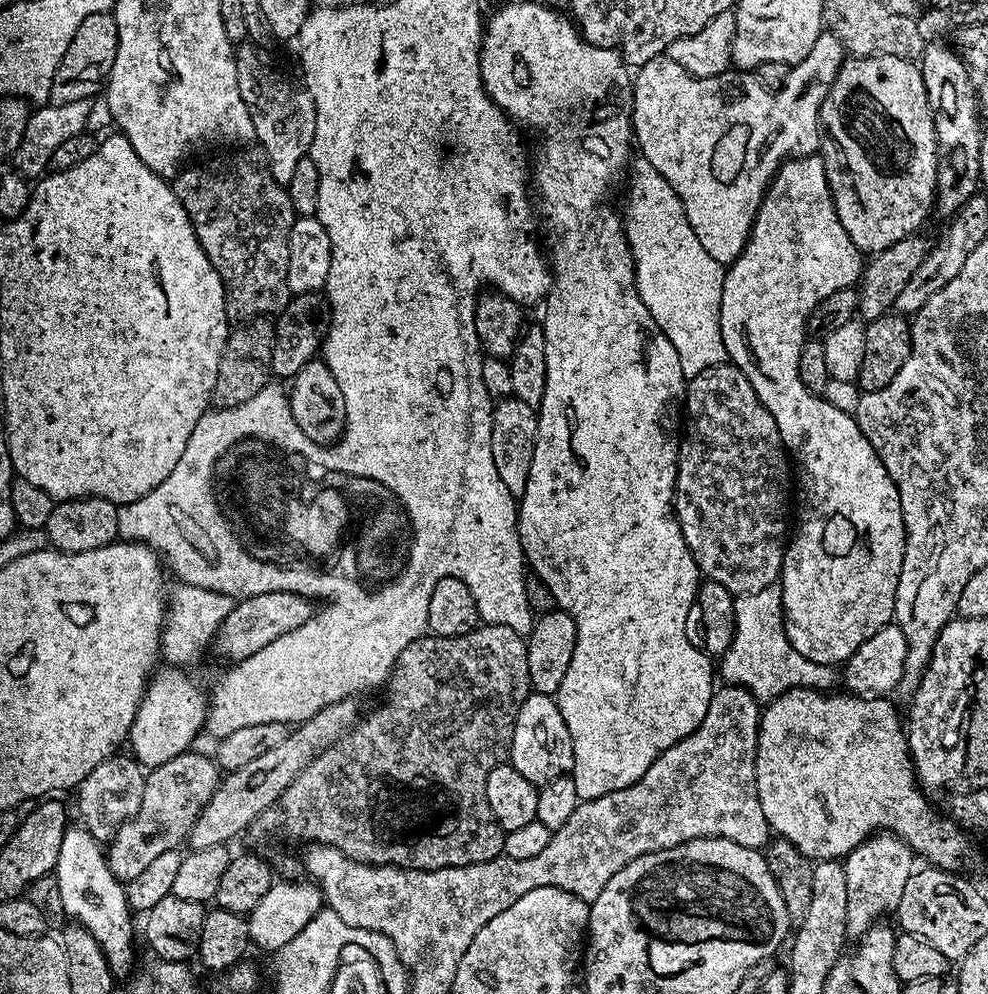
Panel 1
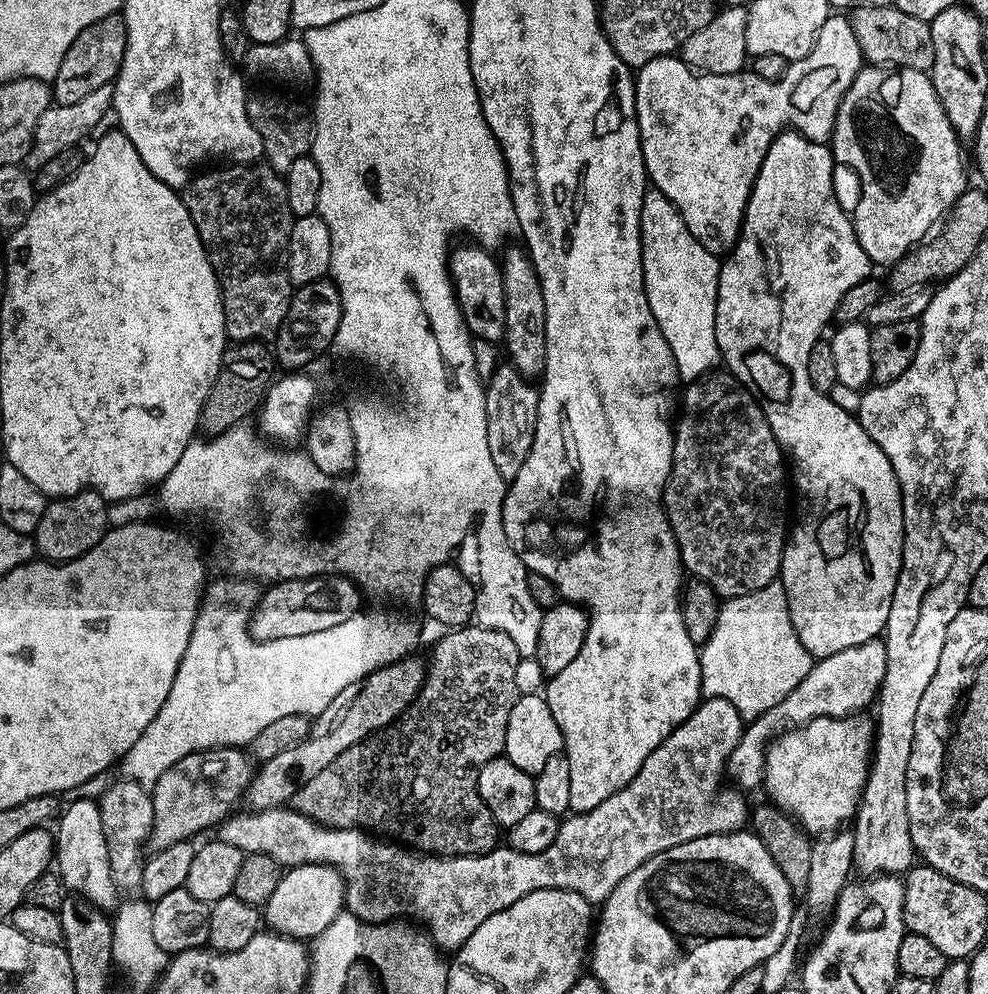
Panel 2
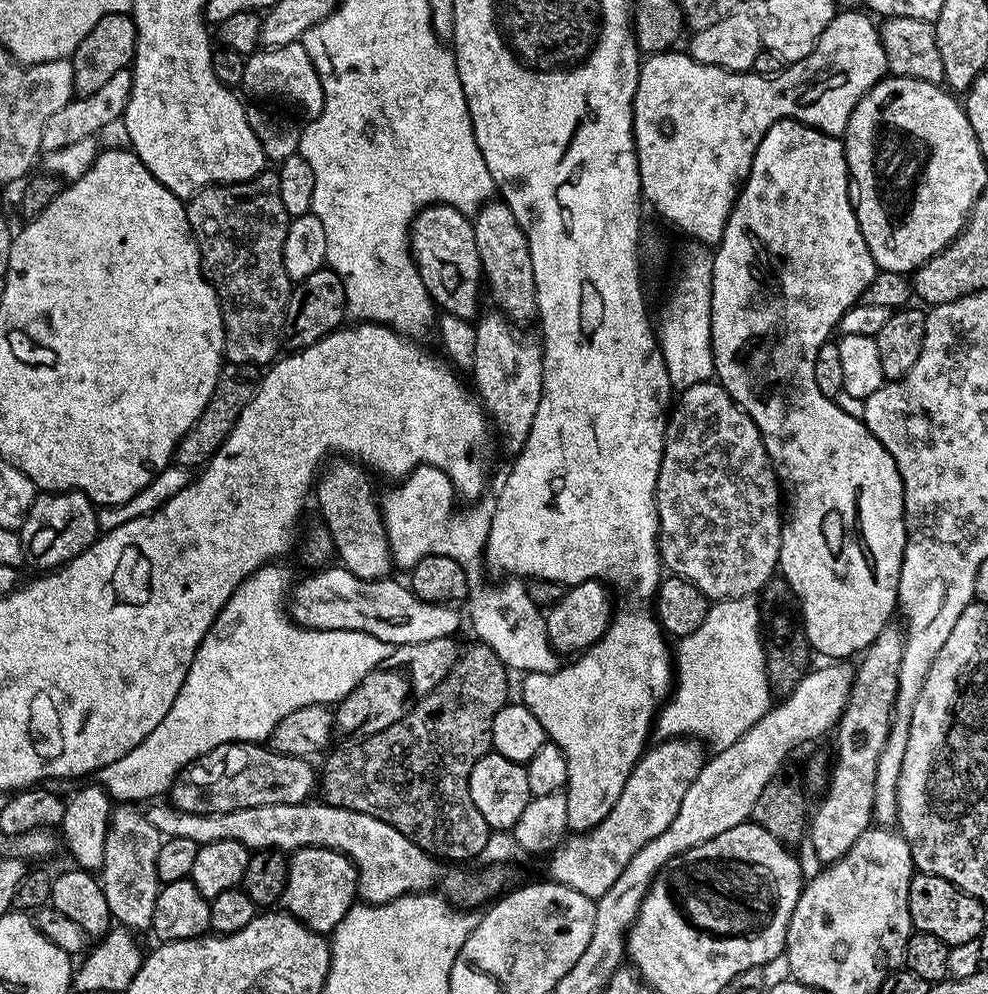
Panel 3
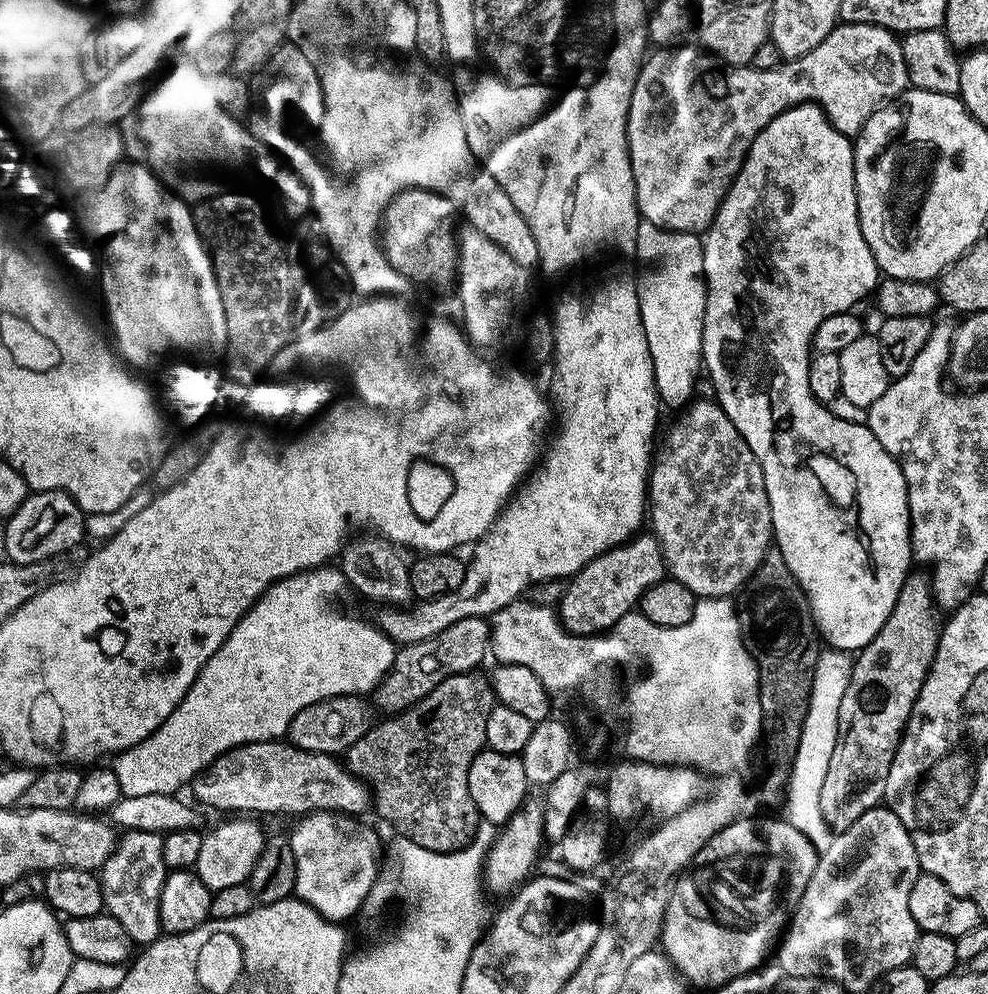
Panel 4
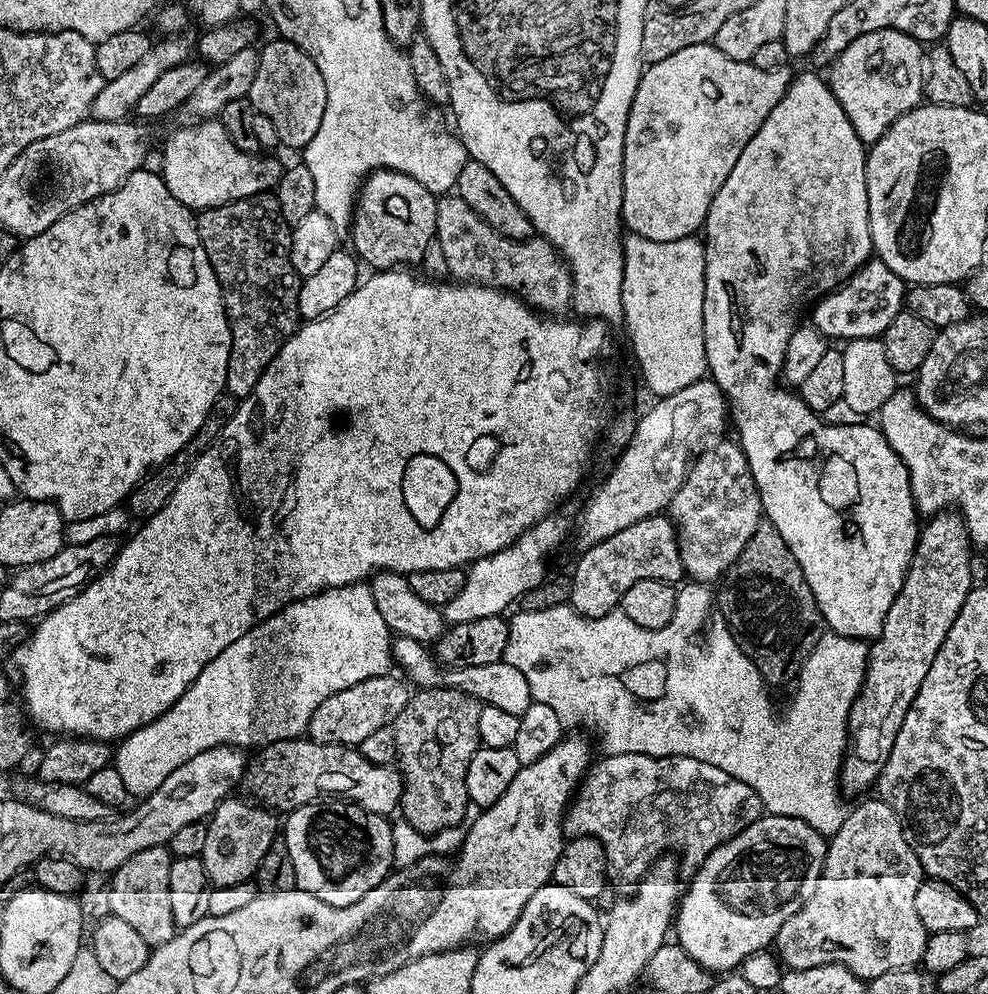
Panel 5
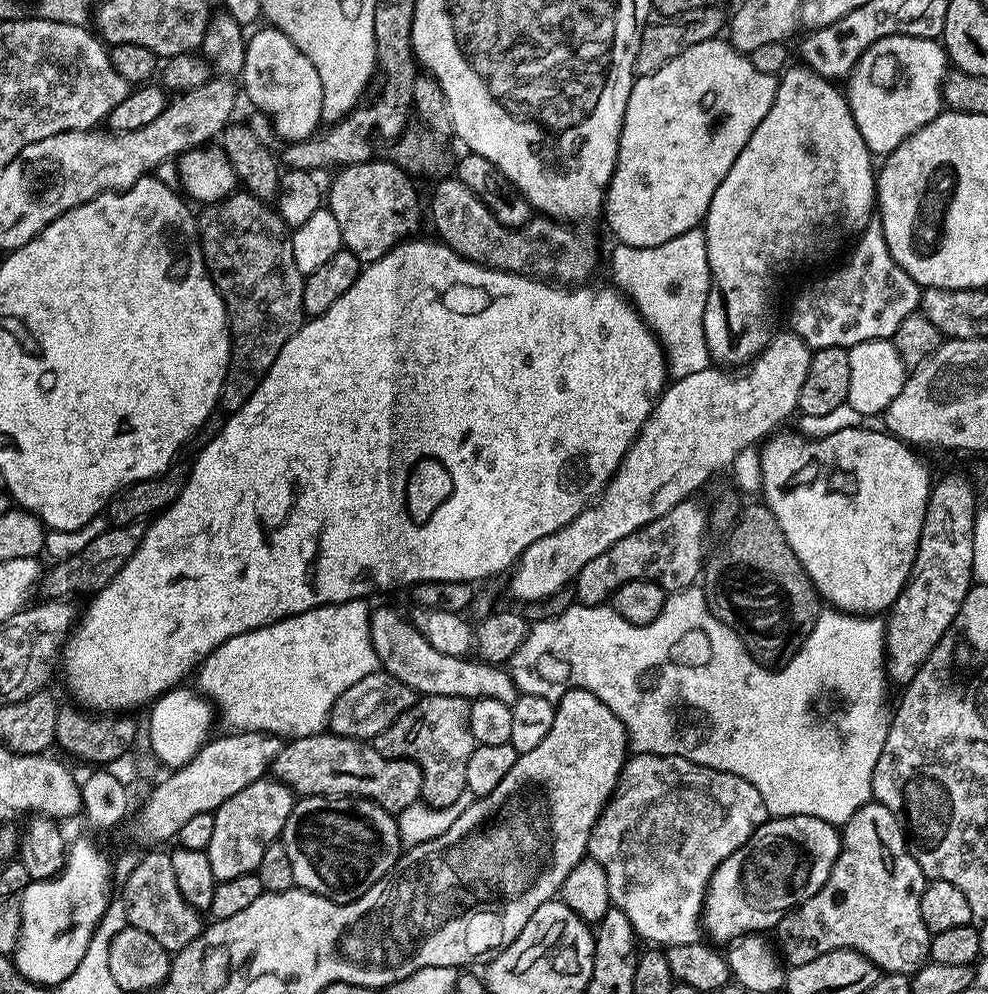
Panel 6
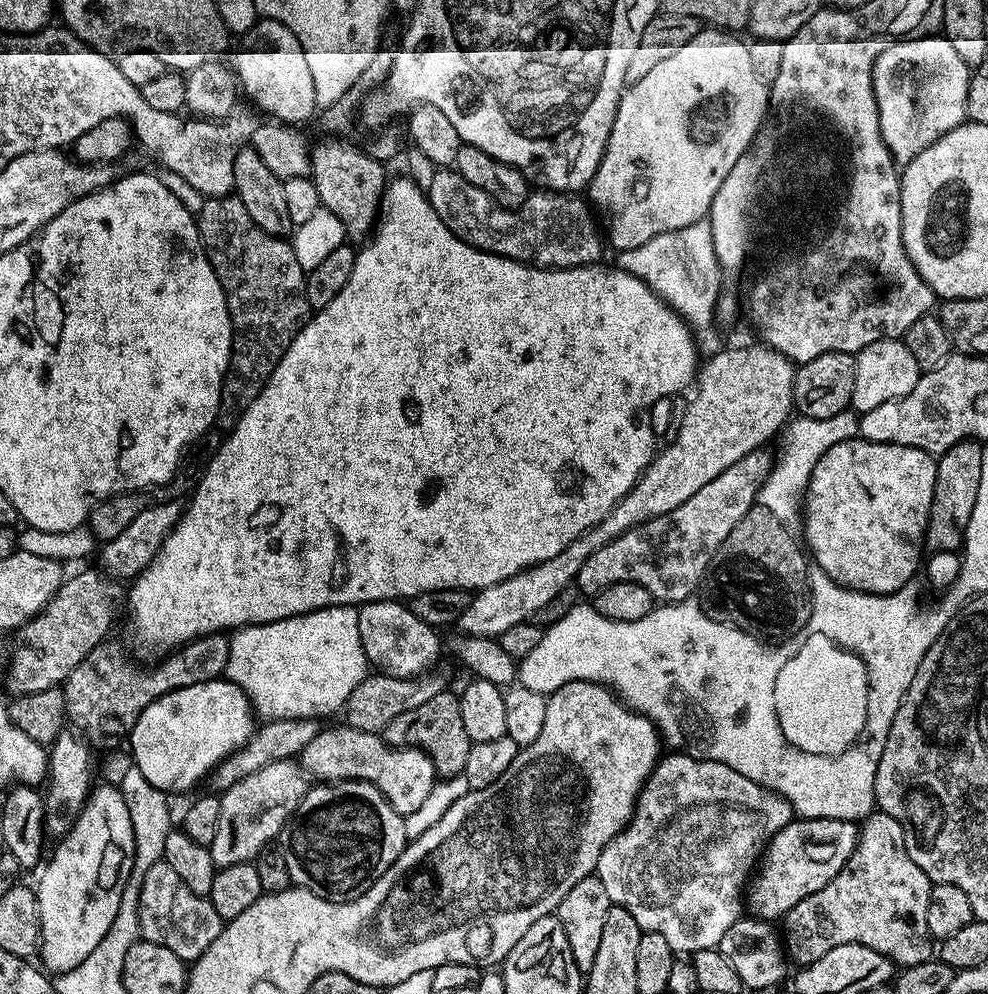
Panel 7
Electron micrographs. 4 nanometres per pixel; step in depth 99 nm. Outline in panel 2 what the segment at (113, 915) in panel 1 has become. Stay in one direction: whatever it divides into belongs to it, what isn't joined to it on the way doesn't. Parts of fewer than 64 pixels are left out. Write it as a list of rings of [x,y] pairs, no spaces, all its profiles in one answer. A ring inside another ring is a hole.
[[[79,800],[61,811],[54,828],[54,864],[69,893],[86,897],[97,908],[115,909],[118,889],[110,874],[110,854],[106,834],[102,834],[102,814],[96,800]]]

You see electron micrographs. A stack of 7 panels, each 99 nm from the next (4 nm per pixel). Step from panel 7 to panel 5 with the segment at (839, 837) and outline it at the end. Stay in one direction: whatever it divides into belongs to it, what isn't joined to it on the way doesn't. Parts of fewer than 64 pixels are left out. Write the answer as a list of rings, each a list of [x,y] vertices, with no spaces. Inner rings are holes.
[[[765,814],[760,819],[755,820],[750,826],[746,826],[746,830],[739,832],[734,838],[730,838],[725,844],[720,844],[714,851],[701,862],[699,868],[691,873],[690,880],[692,885],[688,889],[683,889],[682,895],[678,900],[678,907],[674,912],[674,940],[683,946],[686,954],[690,954],[690,958],[694,958],[694,962],[698,962],[702,966],[706,966],[713,974],[727,974],[733,970],[739,969],[746,958],[750,958],[750,954],[765,951],[775,941],[778,930],[782,930],[782,922],[786,922],[786,918],[790,918],[798,909],[805,904],[810,898],[810,894],[814,894],[814,886],[818,886],[818,878],[824,869],[824,859],[828,853],[828,840],[818,830],[814,830],[814,826],[810,826],[806,822],[802,822],[798,818],[790,818],[789,816],[774,816]]]

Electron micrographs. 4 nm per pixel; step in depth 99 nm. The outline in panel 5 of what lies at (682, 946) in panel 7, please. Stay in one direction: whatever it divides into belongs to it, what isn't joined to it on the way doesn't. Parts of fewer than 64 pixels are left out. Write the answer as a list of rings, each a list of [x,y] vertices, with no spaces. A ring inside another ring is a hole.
[[[618,754],[617,756],[607,756],[605,755],[603,758],[597,759],[595,763],[589,767],[588,771],[584,774],[584,779],[580,781],[569,805],[568,811],[564,813],[564,835],[565,837],[571,838],[574,836],[593,836],[596,840],[600,840],[602,842],[602,846],[604,847],[604,853],[608,855],[608,867],[610,869],[611,875],[613,877],[617,876],[620,880],[632,880],[631,882],[639,881],[640,877],[644,875],[645,872],[648,871],[649,868],[652,867],[654,861],[657,859],[658,854],[663,853],[665,850],[672,850],[668,848],[684,848],[684,864],[682,860],[682,868],[686,870],[685,873],[691,874],[699,868],[701,862],[705,860],[714,849],[720,844],[725,844],[730,838],[734,838],[741,832],[742,830],[746,830],[746,826],[750,826],[755,822],[755,820],[760,819],[761,816],[765,815],[766,809],[762,801],[758,798],[758,794],[749,784],[746,782],[742,782],[738,778],[734,778],[730,774],[726,774],[726,770],[718,770],[718,766],[710,766],[710,762],[698,762],[698,758],[686,758],[685,756],[647,756],[646,754]]]

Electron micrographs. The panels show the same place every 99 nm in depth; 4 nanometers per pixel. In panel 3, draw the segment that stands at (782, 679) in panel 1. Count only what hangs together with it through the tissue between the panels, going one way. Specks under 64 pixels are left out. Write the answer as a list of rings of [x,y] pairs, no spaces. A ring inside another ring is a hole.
[[[744,596],[740,600],[715,601],[708,609],[706,622],[702,622],[702,626],[698,626],[698,630],[694,630],[694,634],[683,637],[683,639],[679,641],[679,644],[680,649],[675,649],[674,652],[674,691],[669,695],[668,699],[664,701],[654,721],[655,735],[657,732],[660,738],[695,738],[705,745],[713,744],[713,749],[716,750],[738,742],[738,738],[742,738],[742,734],[746,734],[746,730],[750,730],[750,726],[754,722],[758,722],[758,718],[764,716],[770,704],[768,675],[764,672],[764,645],[762,643],[762,621],[760,619],[759,603],[750,596]]]

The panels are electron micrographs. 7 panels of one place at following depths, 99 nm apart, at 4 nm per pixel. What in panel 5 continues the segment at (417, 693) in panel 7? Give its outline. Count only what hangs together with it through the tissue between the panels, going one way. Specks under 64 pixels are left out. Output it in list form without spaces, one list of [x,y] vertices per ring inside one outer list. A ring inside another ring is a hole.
[[[395,675],[366,678],[354,686],[346,686],[346,690],[338,690],[338,694],[330,694],[330,698],[326,698],[326,702],[310,714],[307,739],[323,744],[359,746],[363,740],[370,738],[370,734],[374,734],[374,730],[382,730],[386,722],[394,722],[394,718],[406,710],[410,695],[409,685]]]

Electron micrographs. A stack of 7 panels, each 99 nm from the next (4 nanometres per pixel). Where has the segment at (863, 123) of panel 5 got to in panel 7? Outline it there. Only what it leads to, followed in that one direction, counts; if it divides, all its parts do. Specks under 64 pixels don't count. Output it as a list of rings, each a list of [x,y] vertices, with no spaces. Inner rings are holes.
[[[942,34],[898,40],[878,54],[872,67],[872,97],[878,108],[880,134],[897,165],[918,158],[942,134],[965,123],[969,79],[970,65],[962,62]]]

